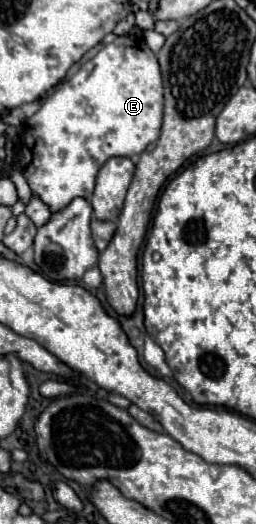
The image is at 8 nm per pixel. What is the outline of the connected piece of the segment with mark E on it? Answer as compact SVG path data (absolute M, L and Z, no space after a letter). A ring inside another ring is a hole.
M129 35L115 37L115 41L105 45L93 59L81 63L77 67L77 71L51 97L47 97L47 101L41 105L41 109L27 121L27 129L23 133L23 143L17 149L17 151L21 151L19 153L19 167L23 169L23 175L27 177L33 195L39 195L51 207L51 213L57 213L63 207L67 207L71 203L71 199L75 199L75 197L89 199L93 195L97 171L107 159L111 159L111 157L135 157L135 155L143 153L147 149L147 145L157 141L159 133L161 133L161 119L163 119L163 79L161 79L161 71L159 71L159 63L157 63L155 53L147 47L147 43L141 37L129 37Z

